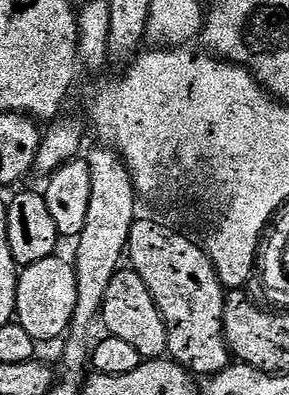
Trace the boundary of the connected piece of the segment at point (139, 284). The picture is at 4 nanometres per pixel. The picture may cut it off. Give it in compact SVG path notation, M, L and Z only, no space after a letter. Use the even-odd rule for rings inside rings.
M131 268L117 270L114 280L110 280L110 288L106 290L106 300L102 311L102 326L109 335L118 340L126 340L133 348L138 348L141 359L160 360L168 352L168 329L160 310L154 304L154 296L150 296L150 288L146 288L146 280L138 276Z

